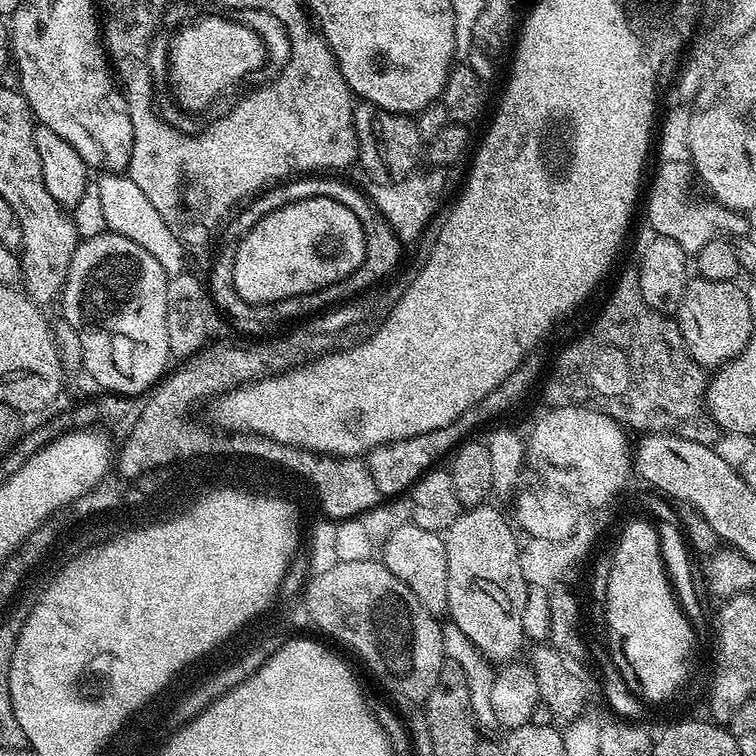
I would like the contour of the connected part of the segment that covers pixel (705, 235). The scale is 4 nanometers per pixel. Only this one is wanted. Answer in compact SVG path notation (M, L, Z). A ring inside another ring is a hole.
M666 161L659 165L659 170L652 182L652 188L648 196L648 222L656 236L664 236L676 242L684 252L695 254L710 241L723 238L735 238L751 233L752 224L745 213L736 212L713 200L700 202L696 197L691 196L689 188L690 178L692 179L694 169L691 161L672 162ZM686 218L700 218L698 222L686 220Z

